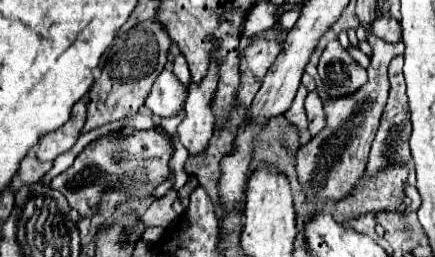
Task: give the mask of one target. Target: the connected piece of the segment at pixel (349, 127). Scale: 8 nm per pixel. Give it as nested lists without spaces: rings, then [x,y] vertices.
[[[368,34],[368,44],[374,48],[374,56],[368,68],[368,78],[370,78],[368,84],[364,86],[364,90],[360,90],[360,94],[356,94],[356,98],[336,98],[336,102],[328,100],[328,104],[324,106],[328,126],[298,150],[296,170],[298,170],[300,186],[306,192],[308,200],[344,198],[366,170],[370,142],[374,140],[374,134],[380,124],[380,116],[388,100],[388,88],[390,88],[388,64],[394,56],[402,54],[405,49],[402,42],[398,44],[380,42],[380,38],[372,38],[372,34]]]

